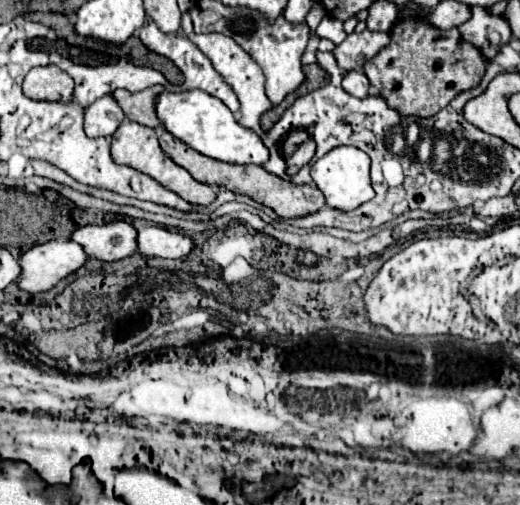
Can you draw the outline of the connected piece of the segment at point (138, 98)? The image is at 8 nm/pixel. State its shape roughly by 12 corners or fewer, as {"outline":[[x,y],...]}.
{"outline":[[156,84],[140,92],[114,90],[112,98],[124,116],[148,128],[160,128],[154,98]]}

